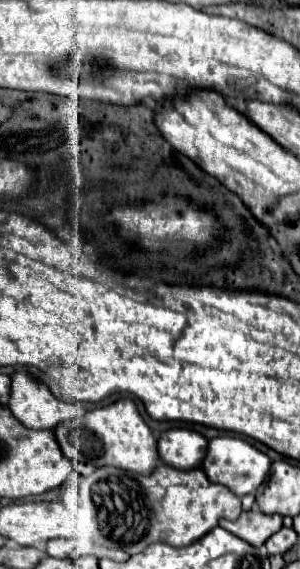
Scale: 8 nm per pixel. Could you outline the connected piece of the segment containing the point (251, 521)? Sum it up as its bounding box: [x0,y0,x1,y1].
[221,509,283,547]

